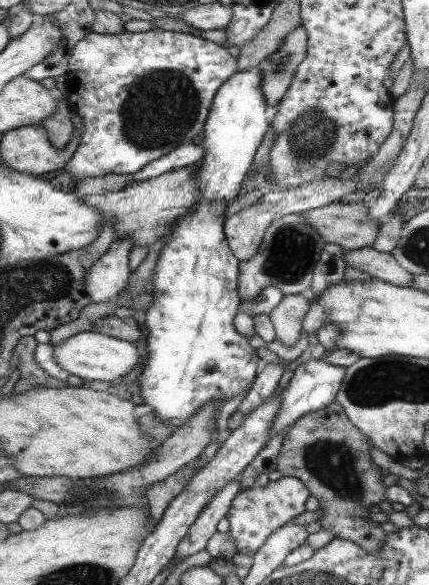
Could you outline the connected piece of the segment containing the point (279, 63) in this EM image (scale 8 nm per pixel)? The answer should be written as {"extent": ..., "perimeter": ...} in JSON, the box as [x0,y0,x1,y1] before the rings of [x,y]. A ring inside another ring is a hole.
{"extent":[260,24,307,106],"perimeter":[[[303,24],[291,31],[277,52],[270,54],[260,62],[261,90],[265,94],[268,106],[275,106],[285,96],[295,68],[307,56],[307,31]]]}

